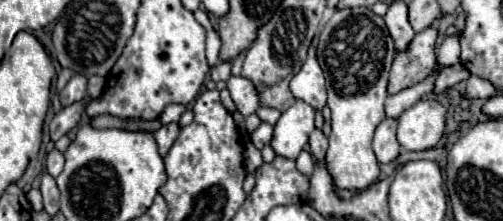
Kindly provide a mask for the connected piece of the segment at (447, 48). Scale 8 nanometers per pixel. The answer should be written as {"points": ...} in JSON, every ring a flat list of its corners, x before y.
{"points":[[458,34,446,36,442,46,436,52,436,64,438,66,452,66,458,60,460,60,460,40,458,40]]}

